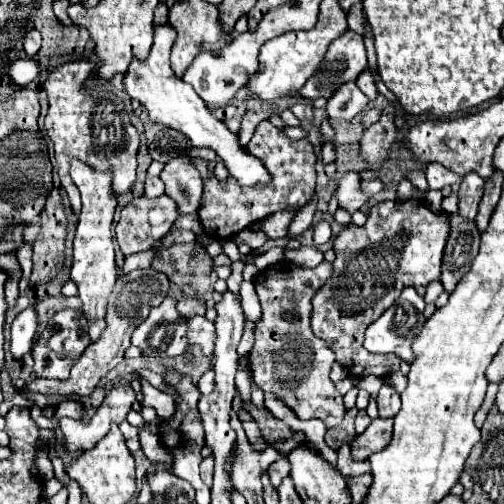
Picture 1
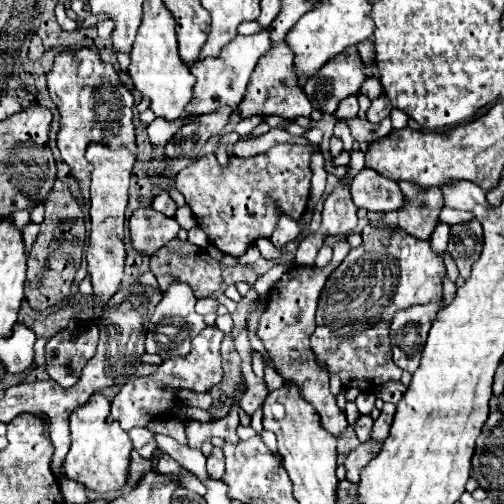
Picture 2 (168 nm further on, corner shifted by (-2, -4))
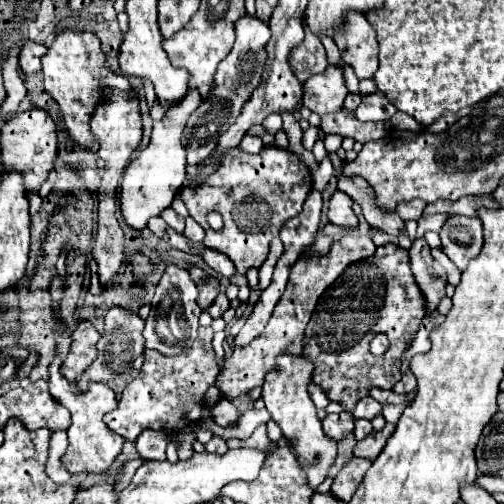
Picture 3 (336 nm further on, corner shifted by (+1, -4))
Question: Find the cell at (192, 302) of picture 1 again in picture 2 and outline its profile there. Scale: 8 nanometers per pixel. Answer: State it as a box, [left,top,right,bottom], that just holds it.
[196,298,218,316]

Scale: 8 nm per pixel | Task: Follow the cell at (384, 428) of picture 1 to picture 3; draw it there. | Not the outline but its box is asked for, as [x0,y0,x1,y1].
[331,458,371,502]

